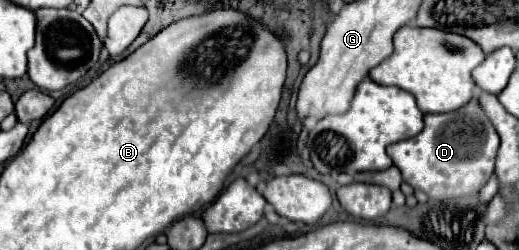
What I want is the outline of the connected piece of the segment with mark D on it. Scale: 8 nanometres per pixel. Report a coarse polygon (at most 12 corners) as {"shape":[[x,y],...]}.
{"shape":[[477,98],[387,148],[433,200],[477,194],[499,134]]}

